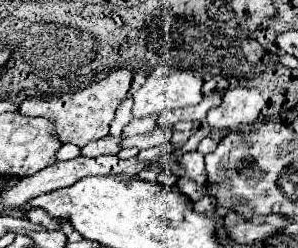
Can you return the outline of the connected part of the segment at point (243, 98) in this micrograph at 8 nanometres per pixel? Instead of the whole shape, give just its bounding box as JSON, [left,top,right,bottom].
[207,87,265,131]

